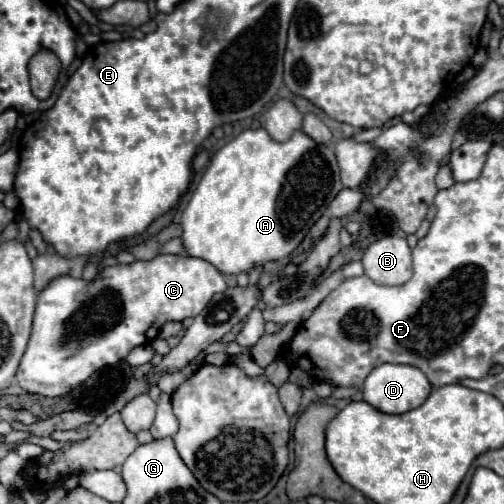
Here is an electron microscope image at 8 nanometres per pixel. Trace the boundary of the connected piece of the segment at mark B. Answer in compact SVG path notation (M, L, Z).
M384 236L362 256L364 274L382 286L400 286L412 278L412 252L406 238Z

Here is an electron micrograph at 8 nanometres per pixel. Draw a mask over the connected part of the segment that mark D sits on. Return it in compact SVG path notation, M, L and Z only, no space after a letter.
M402 364L376 366L366 376L364 386L362 386L364 400L386 414L404 414L412 408L418 408L420 404L424 404L424 400L428 398L430 392L432 392L432 384L424 376L424 372L420 372L420 368L416 368L416 366L402 366Z

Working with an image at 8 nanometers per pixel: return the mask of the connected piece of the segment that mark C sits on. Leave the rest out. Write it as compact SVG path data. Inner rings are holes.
M160 254L148 262L132 262L132 264L116 264L106 266L94 280L82 280L74 276L56 276L50 280L42 292L38 292L38 304L32 322L32 334L28 348L22 356L22 362L16 372L18 384L30 392L40 396L64 396L76 384L82 384L104 366L114 366L116 362L124 360L126 354L136 348L152 342L160 326L170 320L182 322L184 318L198 316L206 304L212 300L214 294L224 292L226 280L220 270L216 270L210 262L192 258L192 256L174 256L174 254Z

